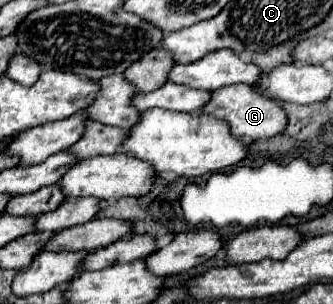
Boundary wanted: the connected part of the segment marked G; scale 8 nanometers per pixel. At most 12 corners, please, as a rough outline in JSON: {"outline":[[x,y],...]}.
{"outline":[[251,86],[213,90],[201,114],[253,140],[281,134],[287,114]]}

